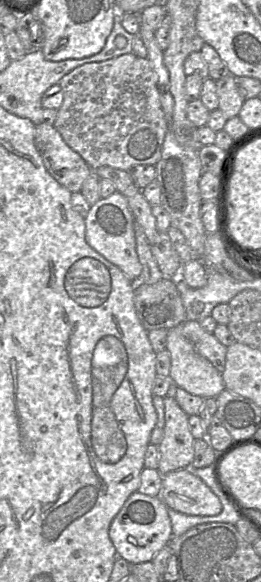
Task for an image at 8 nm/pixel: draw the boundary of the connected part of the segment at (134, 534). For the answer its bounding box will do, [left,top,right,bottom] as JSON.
[109,493,173,564]

